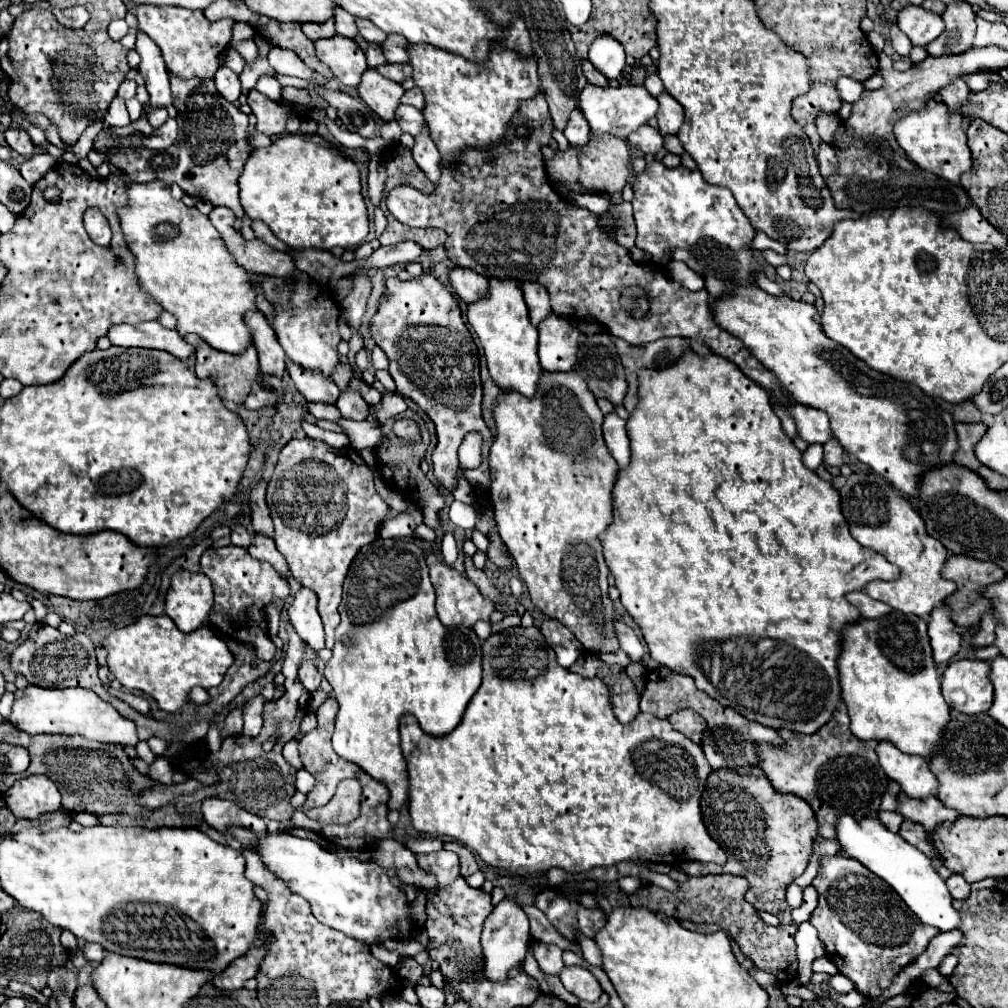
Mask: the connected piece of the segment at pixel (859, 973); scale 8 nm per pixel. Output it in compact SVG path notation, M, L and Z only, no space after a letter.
M822 857L812 887L818 891L818 907L810 923L826 945L828 957L838 971L854 981L864 997L878 997L894 977L920 955L930 939L940 931L920 923L900 895L860 861L850 857Z

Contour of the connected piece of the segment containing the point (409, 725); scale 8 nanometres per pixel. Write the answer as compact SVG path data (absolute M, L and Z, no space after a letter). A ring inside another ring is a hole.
M510 627L498 633L492 633L488 639L482 641L482 685L478 693L468 703L468 709L460 721L460 725L442 737L432 737L420 729L420 723L416 723L416 717L410 713L402 717L400 723L400 745L402 755L406 759L408 767L408 779L410 779L410 795L408 795L408 811L412 817L412 825L416 831L430 833L438 839L454 839L460 841L464 847L478 853L478 857L488 863L490 867L504 869L508 873L516 875L532 875L532 873L544 873L552 867L560 867L570 873L588 871L598 865L616 865L620 861L632 859L632 861L656 861L656 863L682 863L682 861L704 861L704 863L726 863L724 849L708 835L702 815L700 815L700 797L706 789L706 779L712 771L708 765L702 749L690 741L686 735L672 729L668 719L658 719L650 713L638 713L638 717L622 725L610 705L610 693L608 687L600 679L586 679L580 677L564 667L558 665L554 649L546 643L544 635L538 627Z

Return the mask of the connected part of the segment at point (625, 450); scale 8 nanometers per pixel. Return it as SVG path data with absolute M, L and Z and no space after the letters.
M614 411L604 417L604 439L612 453L612 457L618 461L620 467L626 467L630 463L630 441L626 435L626 421L622 421Z

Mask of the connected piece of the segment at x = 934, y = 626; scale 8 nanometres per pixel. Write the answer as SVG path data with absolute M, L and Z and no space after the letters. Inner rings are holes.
M940 605L932 611L928 621L928 635L932 645L932 659L936 665L946 663L960 651L960 635L948 617L948 607Z

